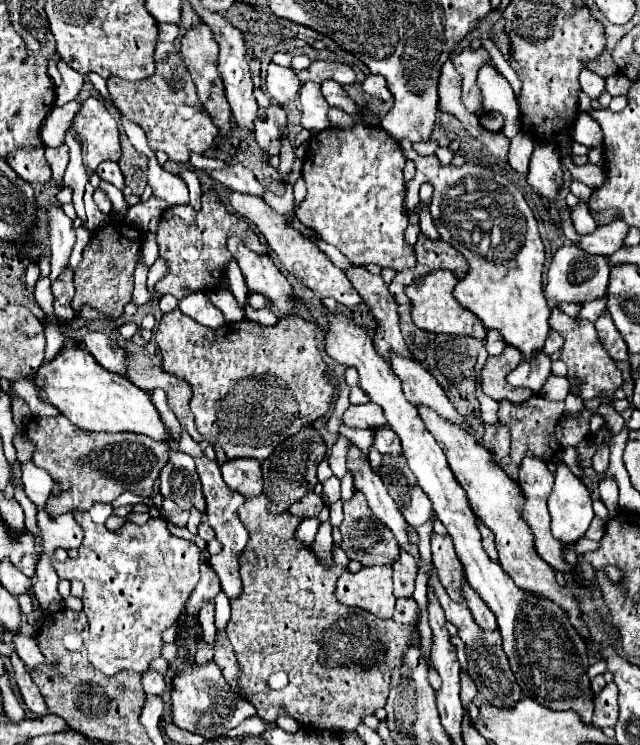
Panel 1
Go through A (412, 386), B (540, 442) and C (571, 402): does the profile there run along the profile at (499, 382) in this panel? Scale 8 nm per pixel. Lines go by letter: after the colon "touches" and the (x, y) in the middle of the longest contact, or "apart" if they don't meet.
A: apart
B: touches (516, 402)
C: apart

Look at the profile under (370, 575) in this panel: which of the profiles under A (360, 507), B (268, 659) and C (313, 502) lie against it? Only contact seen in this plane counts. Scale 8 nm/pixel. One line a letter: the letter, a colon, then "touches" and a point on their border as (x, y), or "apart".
A: touches (377, 564)
B: touches (354, 607)
C: apart

